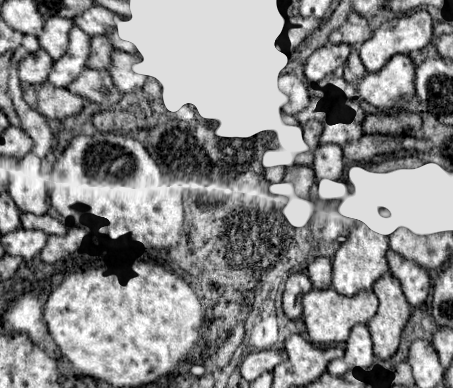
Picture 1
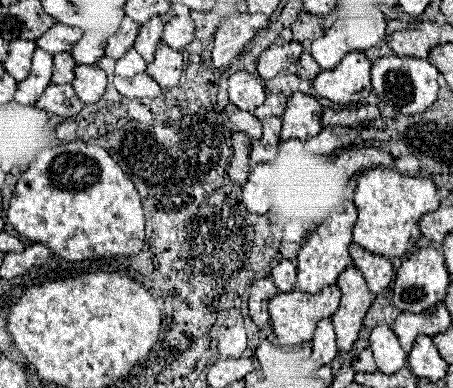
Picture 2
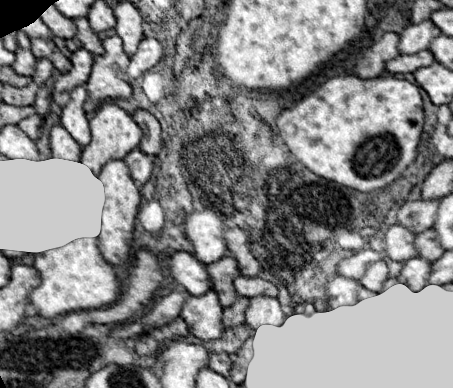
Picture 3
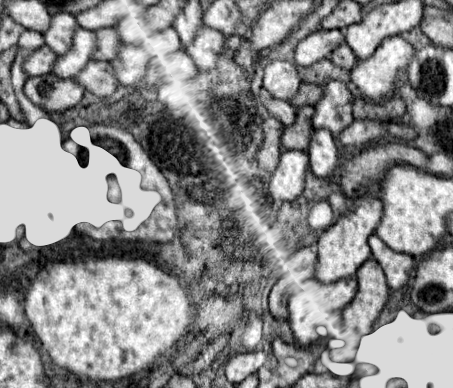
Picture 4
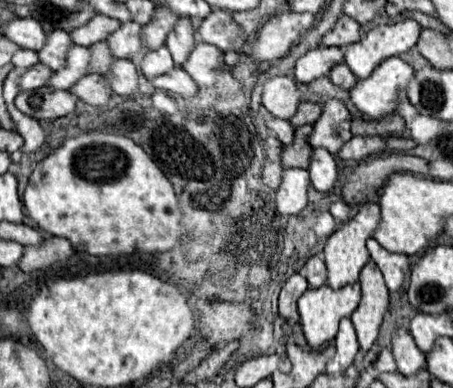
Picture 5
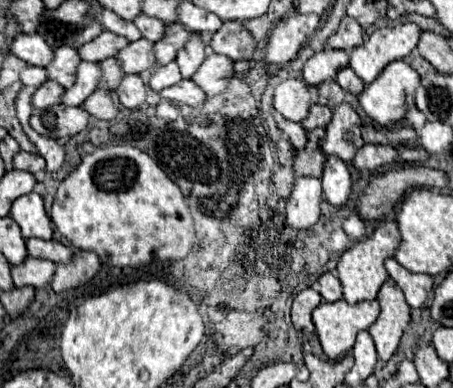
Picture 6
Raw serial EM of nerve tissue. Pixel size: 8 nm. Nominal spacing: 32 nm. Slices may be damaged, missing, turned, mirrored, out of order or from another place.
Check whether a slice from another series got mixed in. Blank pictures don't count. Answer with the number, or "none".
none

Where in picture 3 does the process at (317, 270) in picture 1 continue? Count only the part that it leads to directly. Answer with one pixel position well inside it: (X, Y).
(140, 166)

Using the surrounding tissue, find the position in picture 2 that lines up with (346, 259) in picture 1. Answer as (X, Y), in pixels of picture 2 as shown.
(309, 257)

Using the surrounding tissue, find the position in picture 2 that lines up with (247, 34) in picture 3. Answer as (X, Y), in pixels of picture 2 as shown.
(125, 339)

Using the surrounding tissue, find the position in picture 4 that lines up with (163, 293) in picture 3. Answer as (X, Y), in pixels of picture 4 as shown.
(352, 147)

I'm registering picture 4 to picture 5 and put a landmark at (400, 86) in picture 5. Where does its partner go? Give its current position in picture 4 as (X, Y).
(402, 67)

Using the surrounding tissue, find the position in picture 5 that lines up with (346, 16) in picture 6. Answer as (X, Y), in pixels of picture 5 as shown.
(344, 14)

